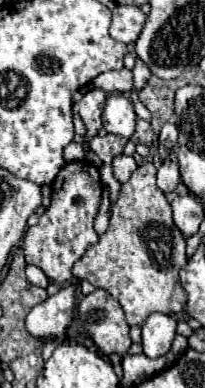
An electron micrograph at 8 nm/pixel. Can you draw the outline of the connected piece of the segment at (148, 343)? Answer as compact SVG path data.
M154 312L142 326L142 346L148 358L158 358L166 354L176 336L176 320L168 314Z

